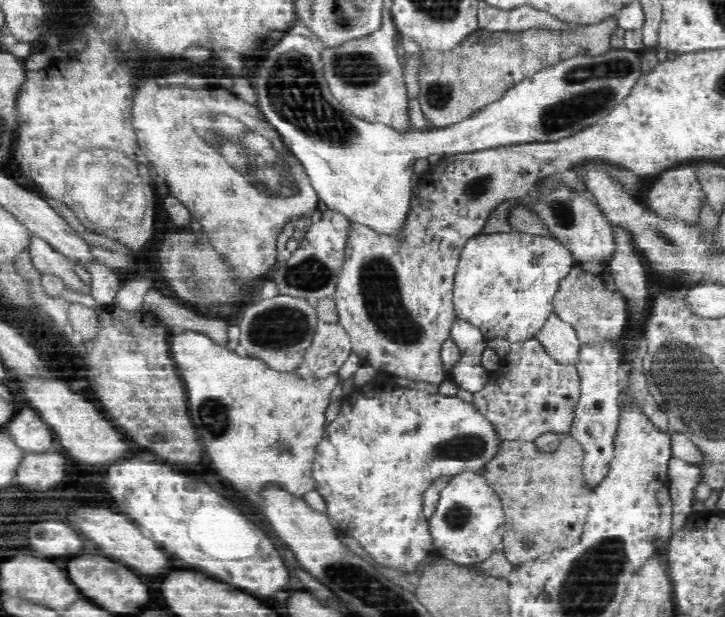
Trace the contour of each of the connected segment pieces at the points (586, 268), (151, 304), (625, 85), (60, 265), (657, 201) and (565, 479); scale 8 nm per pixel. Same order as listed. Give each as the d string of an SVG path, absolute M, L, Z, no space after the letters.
M579 263L571 274L560 283L559 291L553 302L555 315L574 327L580 342L603 339L610 336L619 340L628 319L628 310L624 296L613 283L609 267L596 263Z
M154 288L144 295L141 308L154 315L164 324L168 324L175 334L188 331L201 332L216 341L216 344L223 344L224 346L228 341L227 330L222 332L222 322L220 320L202 318L196 312L192 312L188 308L182 308L180 304L162 295L160 291Z
M288 34L266 58L266 62L262 64L262 68L256 72L254 78L248 78L248 83L254 89L256 98L258 98L258 108L260 112L264 114L266 122L272 125L272 128L280 135L284 142L284 146L292 153L298 162L300 162L301 167L306 171L306 175L311 182L312 189L316 192L317 197L320 202L328 207L328 210L335 211L343 214L351 223L359 224L360 227L368 228L369 231L375 232L380 236L389 236L394 240L404 243L408 239L407 226L408 218L412 213L412 195L413 188L411 186L412 176L414 176L413 164L416 160L428 159L430 157L440 157L449 155L460 155L460 154L470 154L472 152L478 152L482 150L492 150L498 147L511 147L518 146L522 144L530 143L554 143L562 140L564 138L570 138L579 132L585 130L588 127L594 127L601 120L607 118L608 114L614 111L614 108L619 107L620 104L624 102L630 96L630 92L634 90L636 84L645 75L643 56L642 52L633 51L630 49L610 49L608 52L600 53L599 55L574 55L568 57L564 60L556 61L552 66L540 69L536 74L532 76L527 76L520 84L517 84L511 91L504 94L502 100L490 104L484 108L483 111L478 112L478 114L470 116L468 120L460 122L455 125L450 125L448 127L443 127L442 129L434 130L432 132L422 132L414 129L408 129L407 131L399 131L395 128L389 127L385 124L380 123L369 123L364 119L360 120L357 116L354 116L352 112L348 109L342 108L342 103L338 104L337 100L332 98L332 93L328 90L329 86L322 76L322 64L320 64L320 52L314 48L314 44L310 41L309 37L298 36L298 34Z
M35 237L29 253L34 267L41 274L56 274L70 287L90 293L90 288L86 288L76 274L72 258L53 248L46 240Z
M692 165L664 171L648 193L648 211L660 216L680 216L686 220L698 220L702 200L706 200L697 182Z
M566 434L566 440L558 446L555 451L544 452L536 443L532 441L503 441L503 451L501 454L486 468L483 469L482 475L488 481L488 484L493 488L498 498L503 504L503 513L505 514L505 524L506 527L503 535L503 553L507 556L509 563L514 567L522 567L523 564L531 563L532 560L537 560L538 562L546 562L550 560L550 557L554 555L554 552L564 550L564 548L570 548L572 544L576 544L576 540L580 538L582 534L584 524L586 524L587 516L590 512L589 505L592 496L592 487L586 484L583 475L583 458L584 452L583 448L578 444L569 434Z

